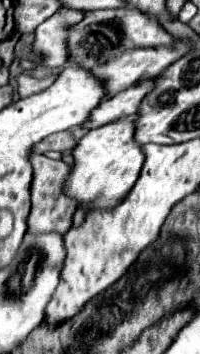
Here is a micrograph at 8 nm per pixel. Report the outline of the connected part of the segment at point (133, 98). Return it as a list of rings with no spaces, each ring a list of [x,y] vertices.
[[[155,79],[151,81],[143,81],[135,87],[129,87],[121,93],[117,93],[113,99],[105,99],[103,105],[97,105],[95,107],[95,113],[91,113],[91,117],[81,125],[85,129],[97,129],[105,123],[113,123],[113,121],[119,121],[123,117],[129,117],[137,111],[141,99],[153,89],[155,85]]]

